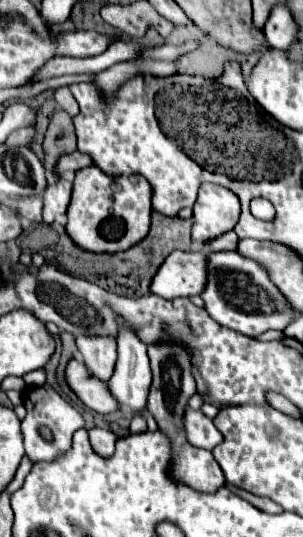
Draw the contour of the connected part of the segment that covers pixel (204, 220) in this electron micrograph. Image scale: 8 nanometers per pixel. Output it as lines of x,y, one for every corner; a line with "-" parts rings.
201,184
193,208
193,240
207,242
235,228
239,220
239,198
219,184

